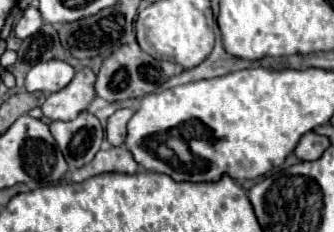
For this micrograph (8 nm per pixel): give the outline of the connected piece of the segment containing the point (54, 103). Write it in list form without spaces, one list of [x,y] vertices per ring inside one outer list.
[[[83,67],[75,73],[73,81],[63,87],[57,93],[47,95],[45,103],[41,105],[41,111],[49,119],[59,121],[71,121],[81,111],[87,109],[87,105],[95,99],[95,73],[89,67]]]

